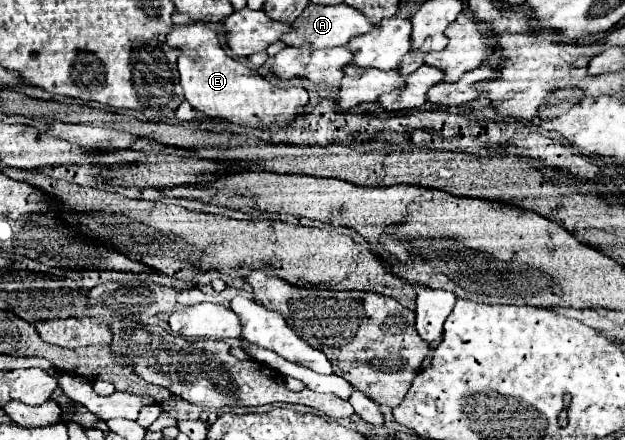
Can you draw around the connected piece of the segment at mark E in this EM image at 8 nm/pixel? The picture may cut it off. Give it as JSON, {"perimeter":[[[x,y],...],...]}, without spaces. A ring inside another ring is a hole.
{"perimeter":[[[205,23],[173,25],[167,35],[167,45],[181,51],[177,65],[185,99],[207,117],[227,119],[237,125],[267,127],[273,121],[289,123],[309,101],[309,95],[303,87],[277,87],[251,67],[243,65],[239,59],[229,57],[217,39],[217,33]]]}

